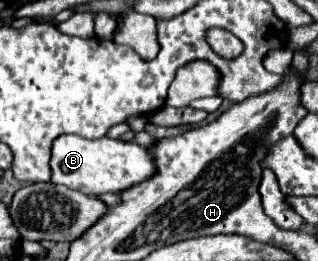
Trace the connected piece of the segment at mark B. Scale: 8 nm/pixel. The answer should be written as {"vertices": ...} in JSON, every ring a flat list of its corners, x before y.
{"vertices":[[62,135,52,143,52,183,66,185,70,189,82,191,86,195,100,193,120,193,156,173,156,165,148,149,138,143,126,143,120,139,84,139,78,135]]}

